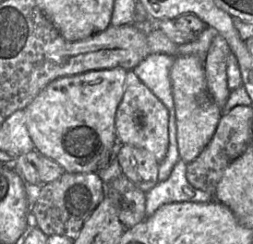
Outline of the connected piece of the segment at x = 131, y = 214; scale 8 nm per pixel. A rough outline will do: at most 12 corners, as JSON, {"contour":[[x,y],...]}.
{"contour":[[121,174],[105,195],[125,228],[146,218],[146,193]]}

